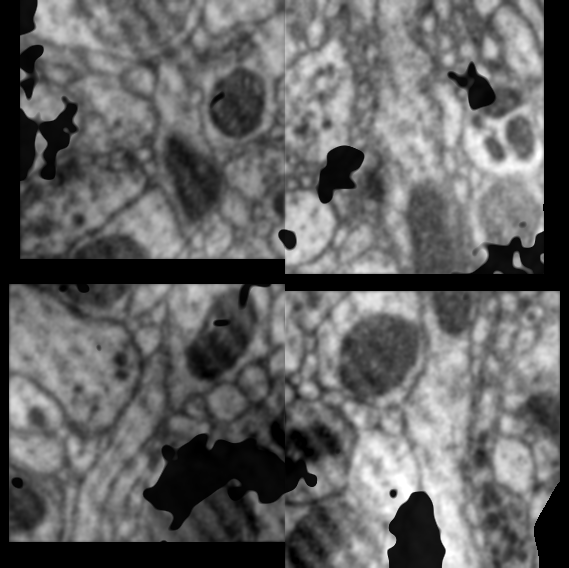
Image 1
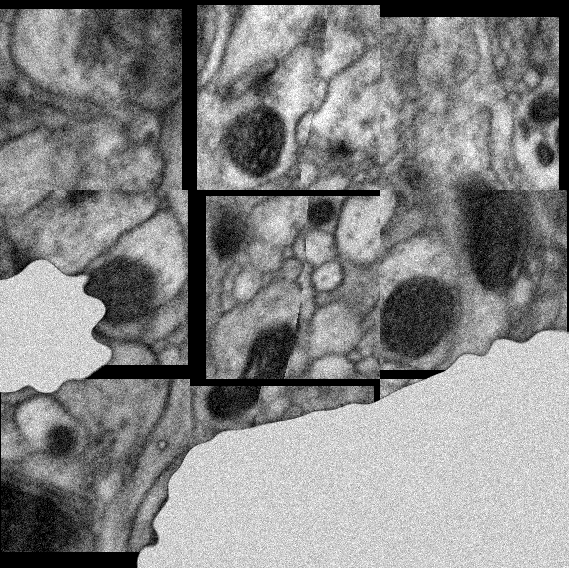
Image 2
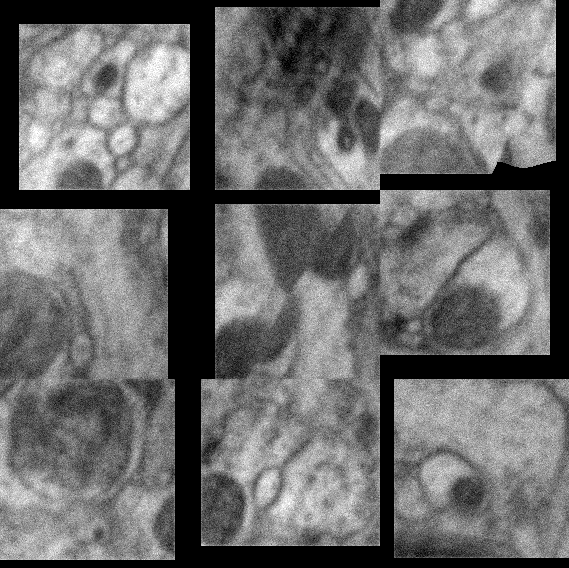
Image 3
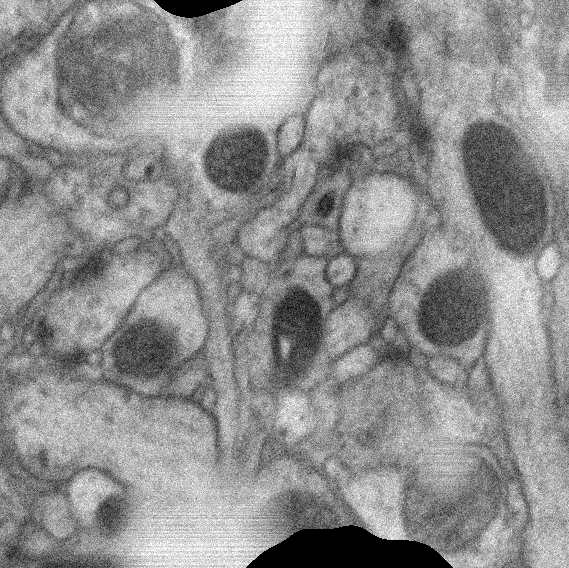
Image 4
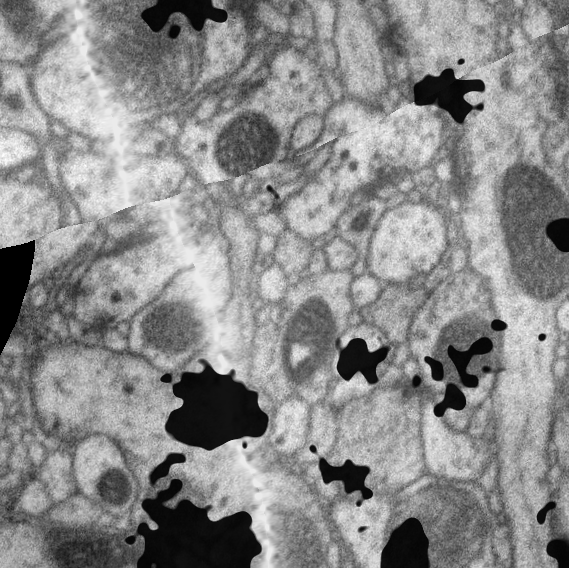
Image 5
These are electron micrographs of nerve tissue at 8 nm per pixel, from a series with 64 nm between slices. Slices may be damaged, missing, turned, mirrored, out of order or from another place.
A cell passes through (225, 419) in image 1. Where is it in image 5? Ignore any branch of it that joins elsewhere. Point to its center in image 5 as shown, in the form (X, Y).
(290, 422)

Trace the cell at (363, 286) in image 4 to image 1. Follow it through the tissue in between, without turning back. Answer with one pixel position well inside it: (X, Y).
(308, 305)

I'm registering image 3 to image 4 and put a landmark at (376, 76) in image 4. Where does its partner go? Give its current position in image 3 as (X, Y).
(346, 468)

